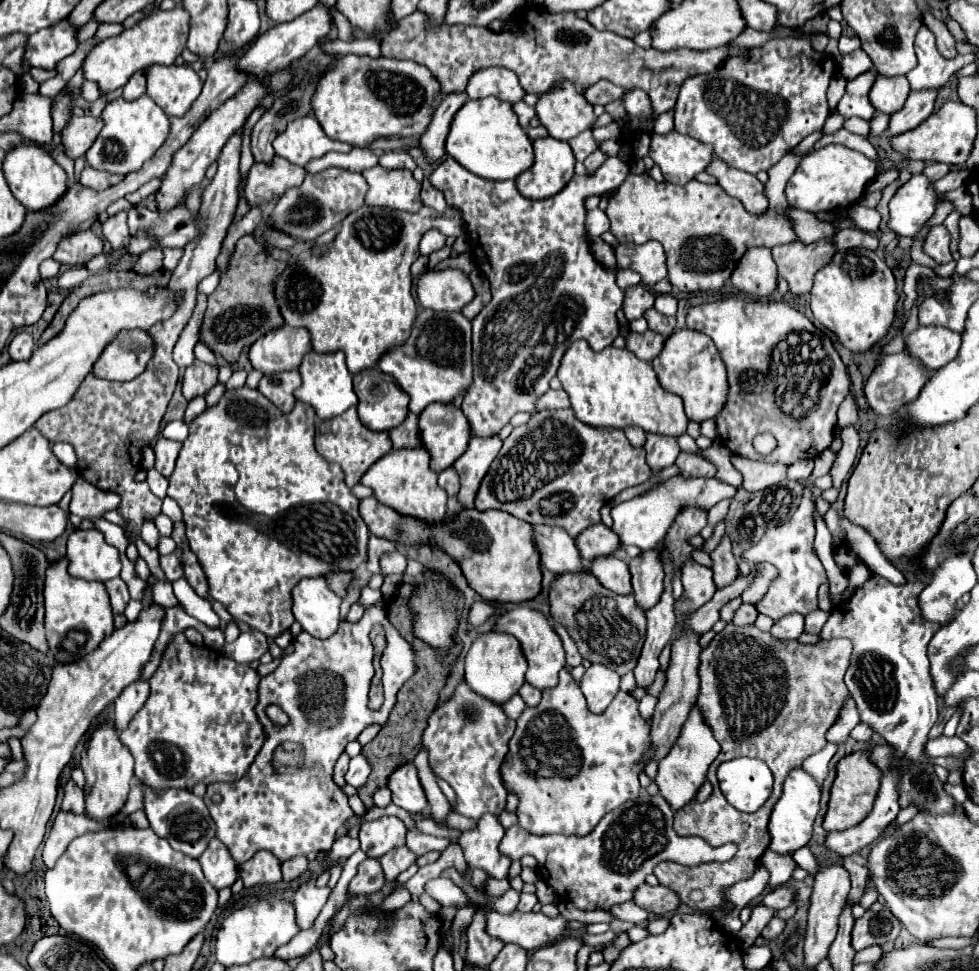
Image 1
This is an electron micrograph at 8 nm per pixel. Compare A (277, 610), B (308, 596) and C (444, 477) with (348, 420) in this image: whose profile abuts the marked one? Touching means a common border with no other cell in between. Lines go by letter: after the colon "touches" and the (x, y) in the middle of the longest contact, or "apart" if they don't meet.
A: touches (326, 459)
B: apart
C: apart

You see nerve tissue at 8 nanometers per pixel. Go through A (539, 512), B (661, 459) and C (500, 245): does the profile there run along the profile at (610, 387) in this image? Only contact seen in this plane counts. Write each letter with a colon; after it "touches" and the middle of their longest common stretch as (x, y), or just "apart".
A: touches (591, 425)
B: touches (661, 435)
C: touches (575, 342)

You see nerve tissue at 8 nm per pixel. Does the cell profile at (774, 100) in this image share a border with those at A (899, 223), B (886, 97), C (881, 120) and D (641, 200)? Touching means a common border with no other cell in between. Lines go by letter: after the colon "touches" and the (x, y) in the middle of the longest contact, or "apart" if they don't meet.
A: apart
B: apart
C: apart
D: touches (779, 159)

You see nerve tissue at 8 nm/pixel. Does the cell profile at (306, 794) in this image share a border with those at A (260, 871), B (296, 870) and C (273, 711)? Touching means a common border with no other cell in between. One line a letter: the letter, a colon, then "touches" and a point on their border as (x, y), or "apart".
A: touches (262, 850)
B: touches (293, 858)
C: touches (282, 710)

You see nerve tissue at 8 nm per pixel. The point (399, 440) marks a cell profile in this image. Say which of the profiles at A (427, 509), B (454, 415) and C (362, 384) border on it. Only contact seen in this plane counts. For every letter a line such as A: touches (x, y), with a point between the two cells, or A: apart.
A: touches (406, 447)
B: touches (418, 430)
C: touches (400, 422)

